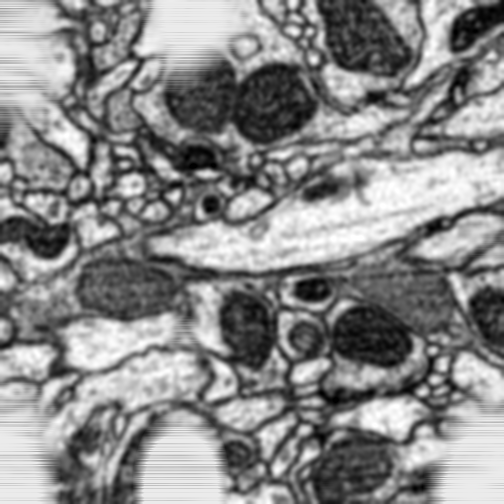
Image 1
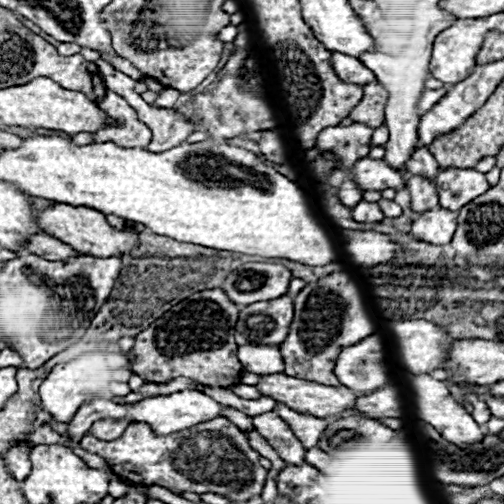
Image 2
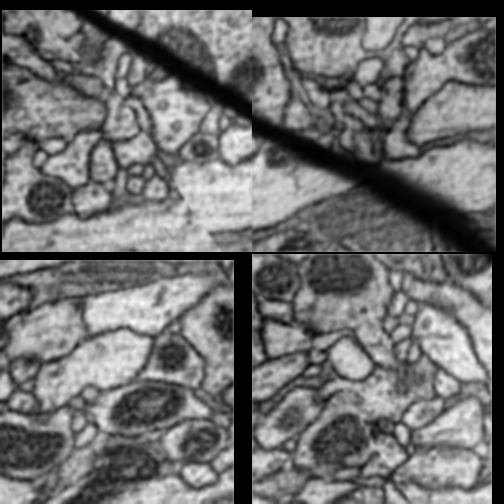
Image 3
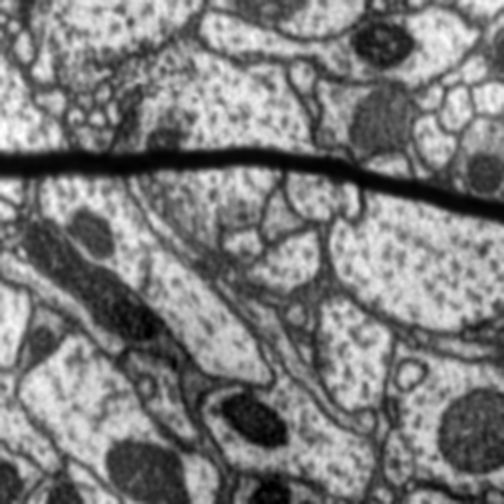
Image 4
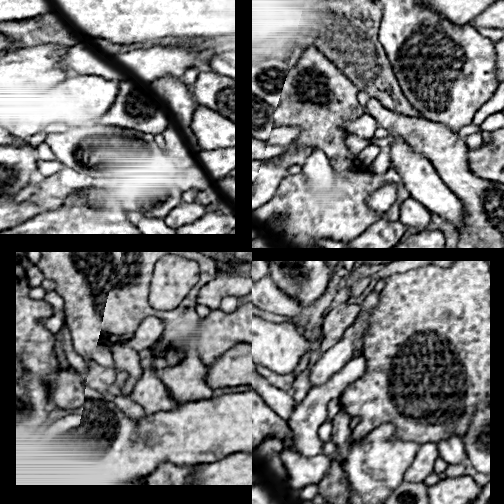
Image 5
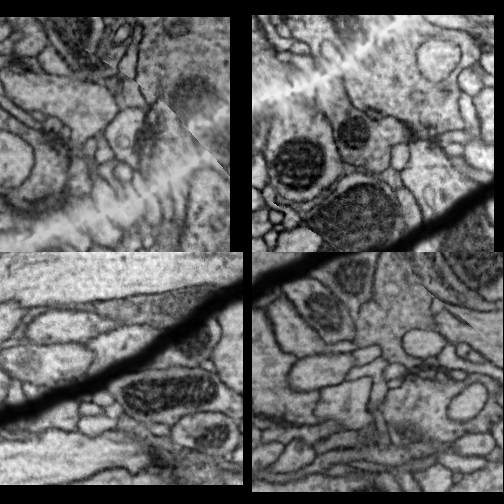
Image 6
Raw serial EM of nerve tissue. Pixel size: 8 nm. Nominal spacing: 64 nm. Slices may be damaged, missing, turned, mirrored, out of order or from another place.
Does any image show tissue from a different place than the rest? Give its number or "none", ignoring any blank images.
4

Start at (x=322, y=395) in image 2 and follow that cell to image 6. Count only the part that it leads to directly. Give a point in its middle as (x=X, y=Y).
(x=310, y=374)

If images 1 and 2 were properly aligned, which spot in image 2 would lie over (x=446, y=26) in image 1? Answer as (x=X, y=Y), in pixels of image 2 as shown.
(x=85, y=9)

